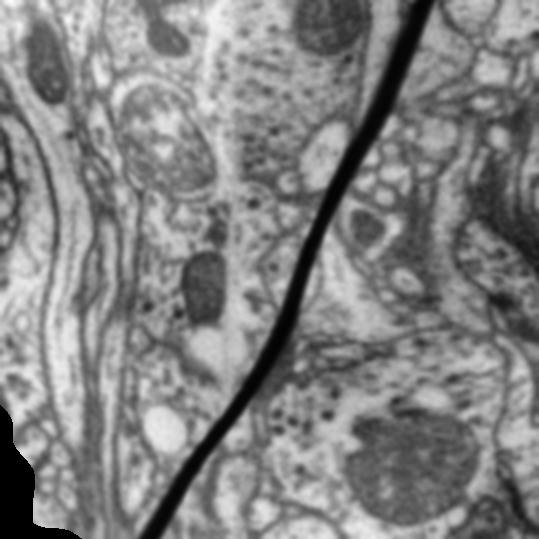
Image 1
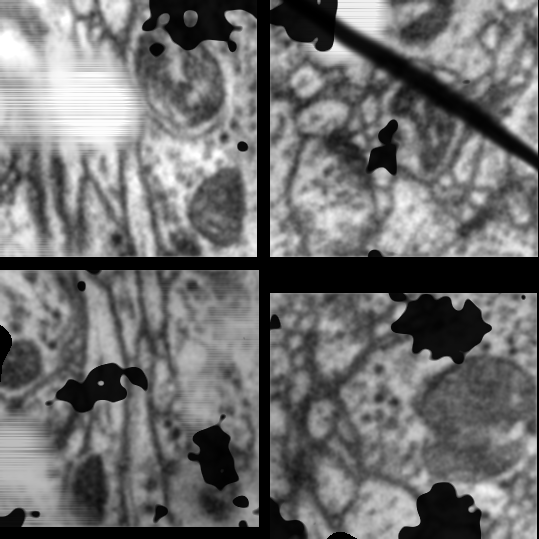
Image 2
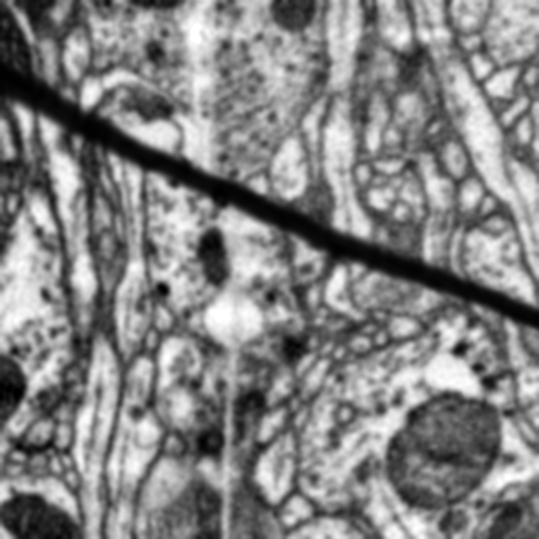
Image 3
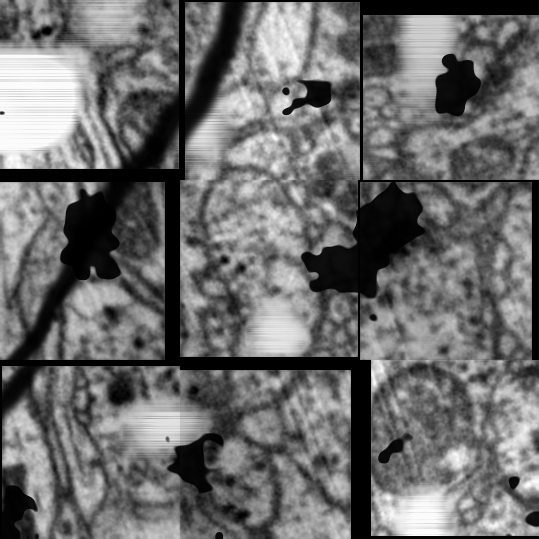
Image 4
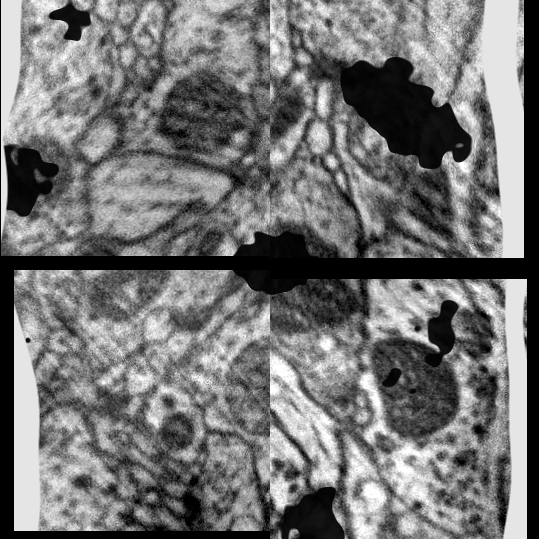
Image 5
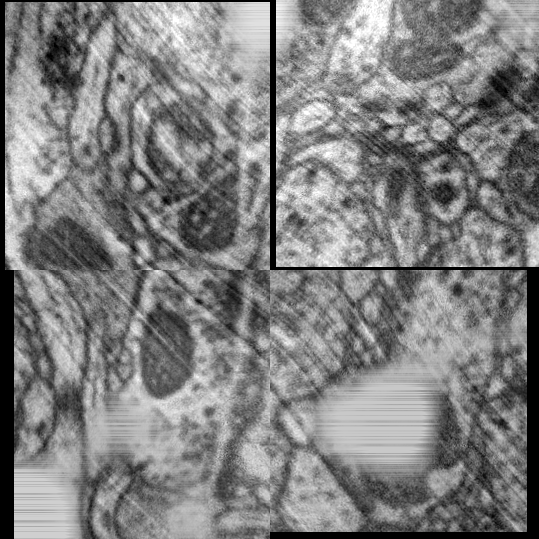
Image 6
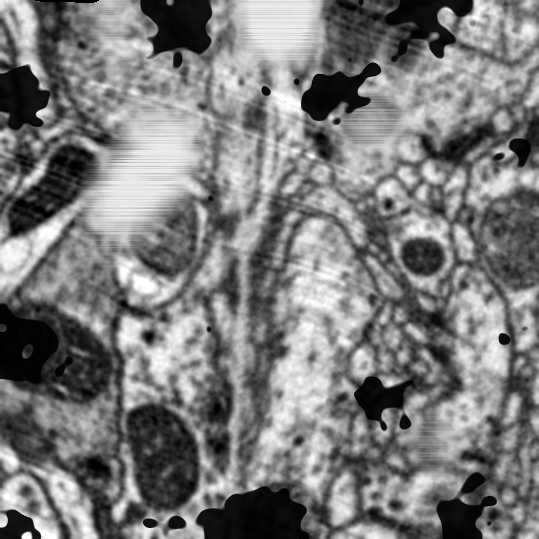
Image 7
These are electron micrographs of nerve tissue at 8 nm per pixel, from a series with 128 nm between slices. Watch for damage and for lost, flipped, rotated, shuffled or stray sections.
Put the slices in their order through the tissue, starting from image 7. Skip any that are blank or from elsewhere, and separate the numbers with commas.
7, 5, 6, 4, 2, 1, 3

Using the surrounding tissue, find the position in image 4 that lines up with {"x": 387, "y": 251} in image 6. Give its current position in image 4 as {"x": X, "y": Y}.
{"x": 332, "y": 240}

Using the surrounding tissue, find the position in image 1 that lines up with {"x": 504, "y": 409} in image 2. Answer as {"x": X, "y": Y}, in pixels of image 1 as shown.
{"x": 438, "y": 456}

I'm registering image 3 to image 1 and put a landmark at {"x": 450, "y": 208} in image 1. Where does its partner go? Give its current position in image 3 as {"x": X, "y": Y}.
{"x": 458, "y": 213}

